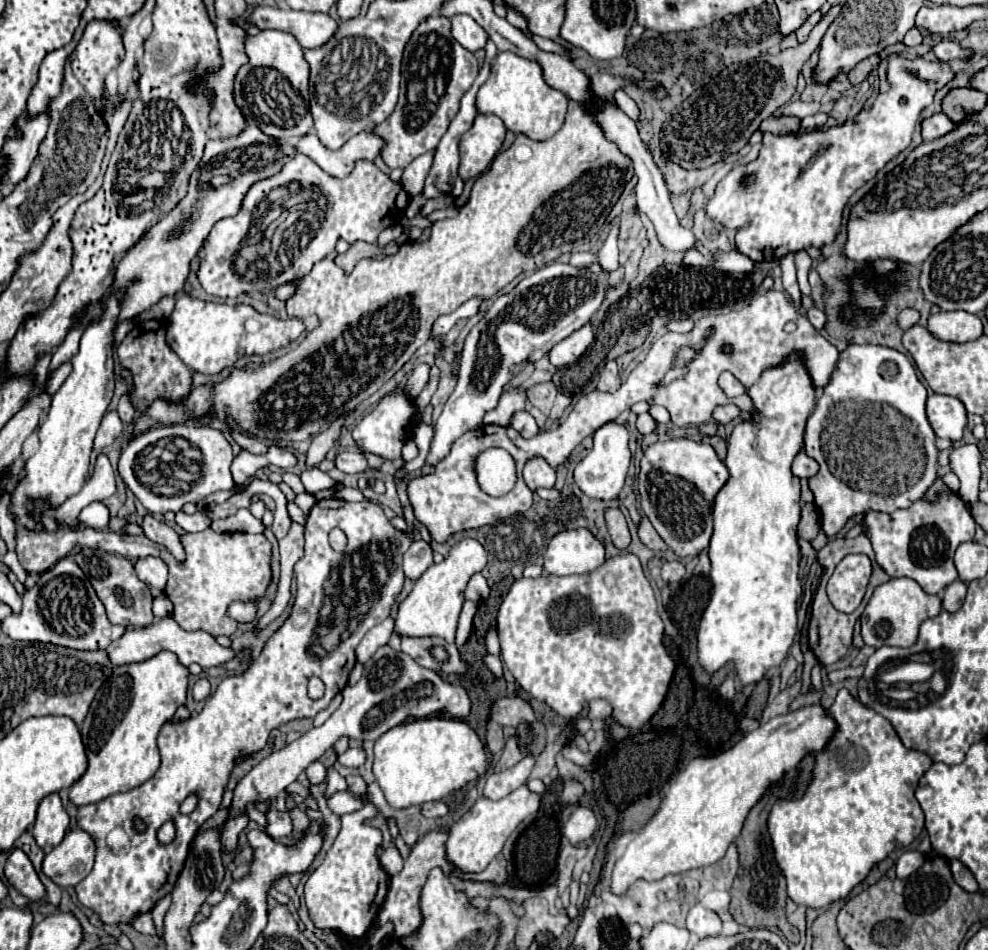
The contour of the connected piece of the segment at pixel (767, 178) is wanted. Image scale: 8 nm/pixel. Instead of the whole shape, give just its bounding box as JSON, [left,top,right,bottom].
[705,54,955,262]

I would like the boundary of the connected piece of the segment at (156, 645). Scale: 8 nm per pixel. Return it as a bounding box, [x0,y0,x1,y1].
[107,616,253,670]

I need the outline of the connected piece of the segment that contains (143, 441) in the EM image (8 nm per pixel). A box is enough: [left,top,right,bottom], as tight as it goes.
[119,424,235,514]

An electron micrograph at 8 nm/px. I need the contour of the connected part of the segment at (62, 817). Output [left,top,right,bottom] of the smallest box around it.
[33,794,69,850]

